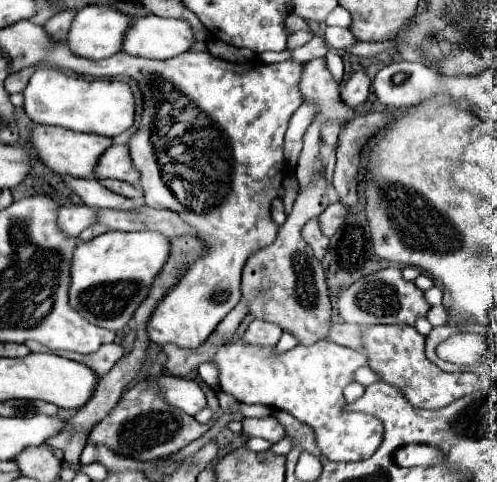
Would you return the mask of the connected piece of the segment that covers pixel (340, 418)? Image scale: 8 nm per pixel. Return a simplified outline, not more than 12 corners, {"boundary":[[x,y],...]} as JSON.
{"boundary":[[330,340],[218,348],[220,388],[312,426],[322,454],[352,462],[382,422],[344,412],[366,354]]}

